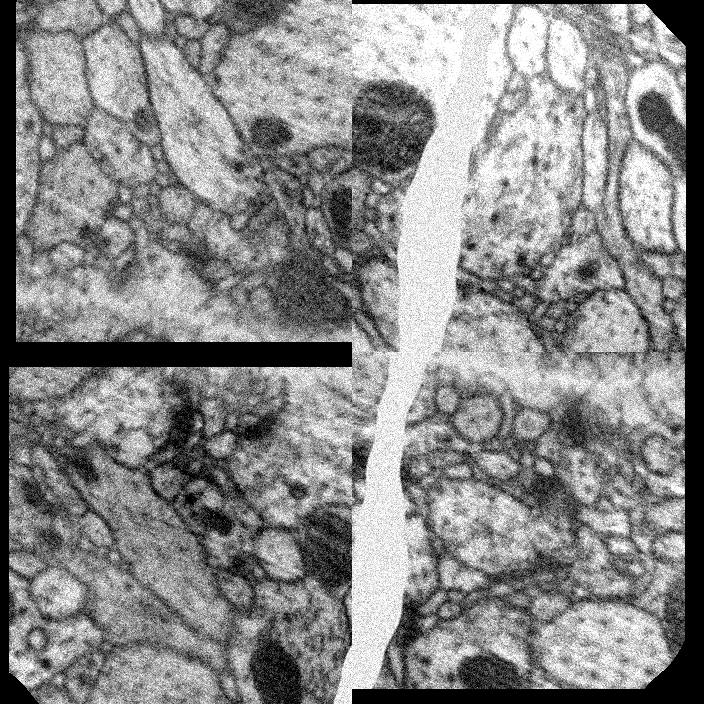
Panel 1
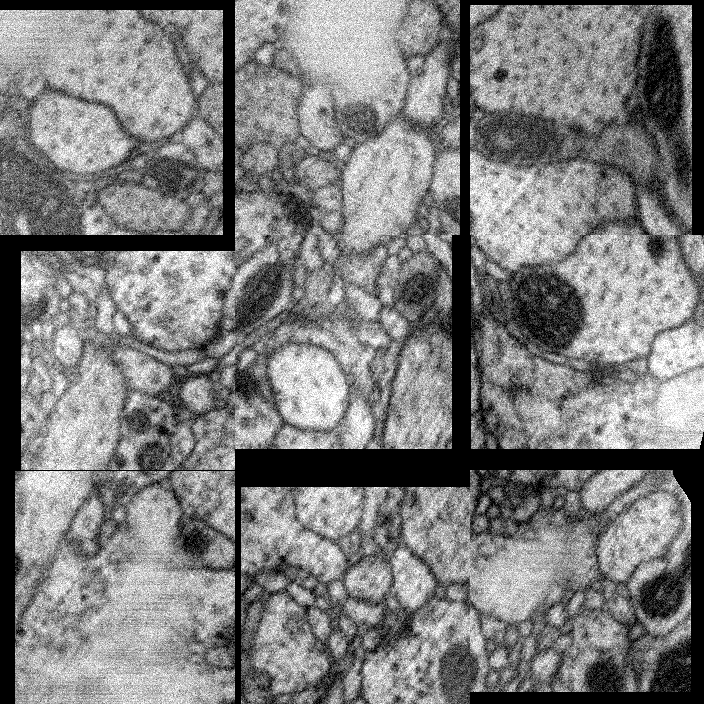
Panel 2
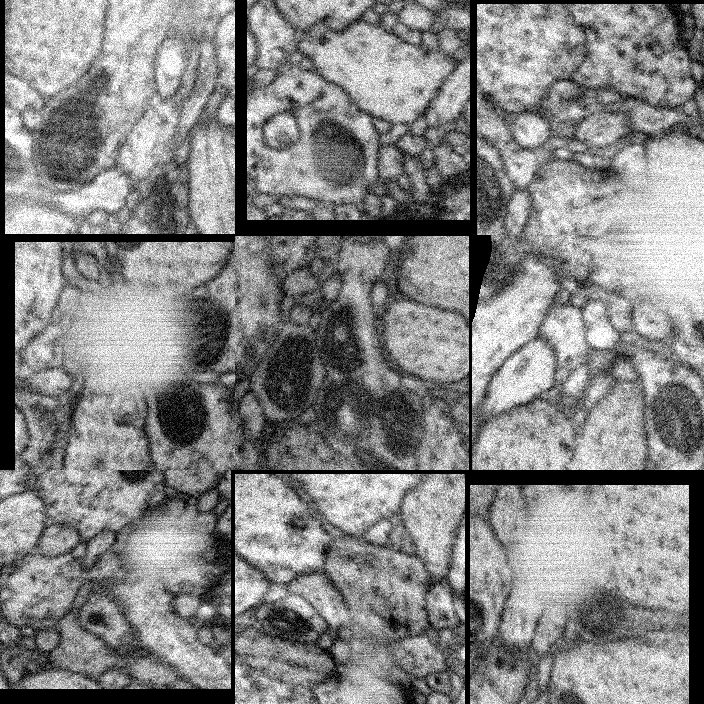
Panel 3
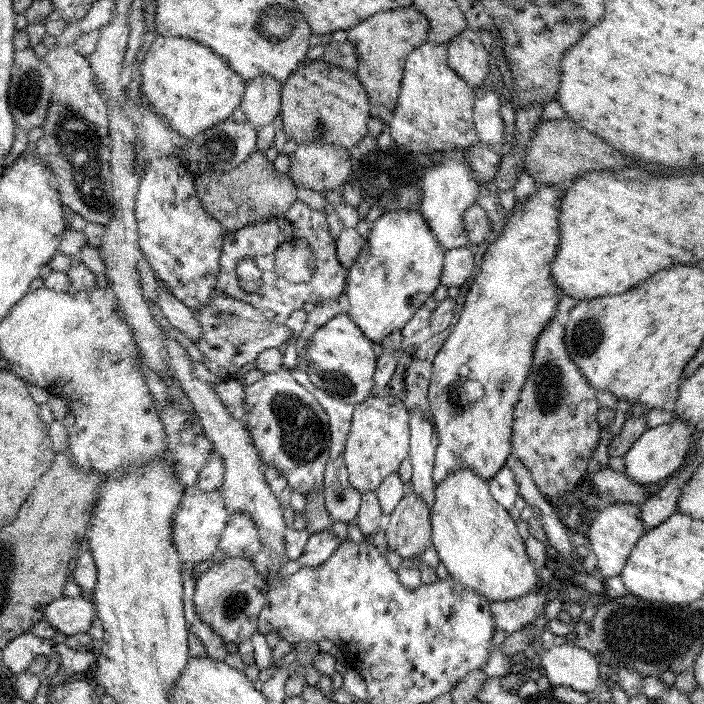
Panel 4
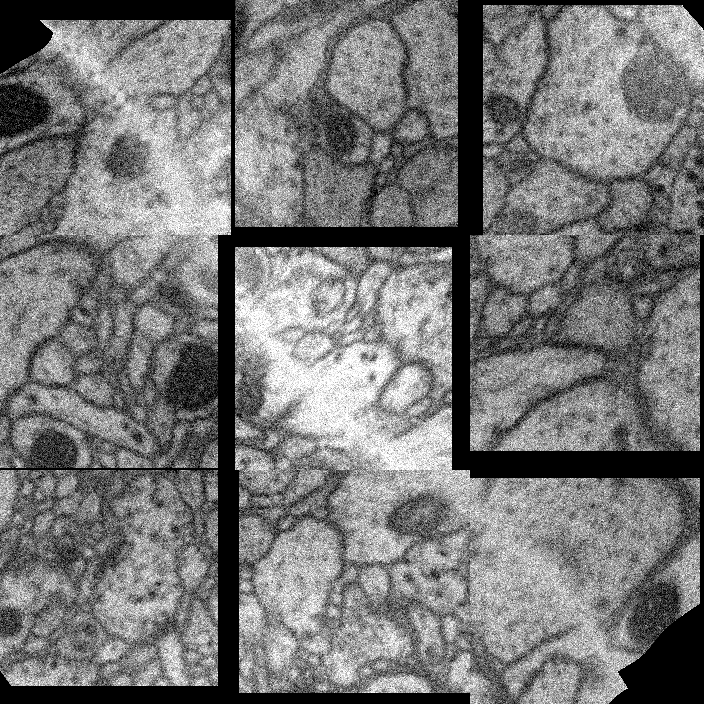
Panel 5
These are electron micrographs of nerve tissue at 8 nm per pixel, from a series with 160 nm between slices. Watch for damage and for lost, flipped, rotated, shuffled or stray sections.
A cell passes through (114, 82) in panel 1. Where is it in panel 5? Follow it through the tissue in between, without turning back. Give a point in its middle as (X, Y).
(533, 250)

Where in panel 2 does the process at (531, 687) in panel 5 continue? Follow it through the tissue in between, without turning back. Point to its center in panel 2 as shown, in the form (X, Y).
(683, 349)

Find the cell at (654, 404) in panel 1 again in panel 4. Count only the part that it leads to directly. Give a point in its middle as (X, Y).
(410, 651)

